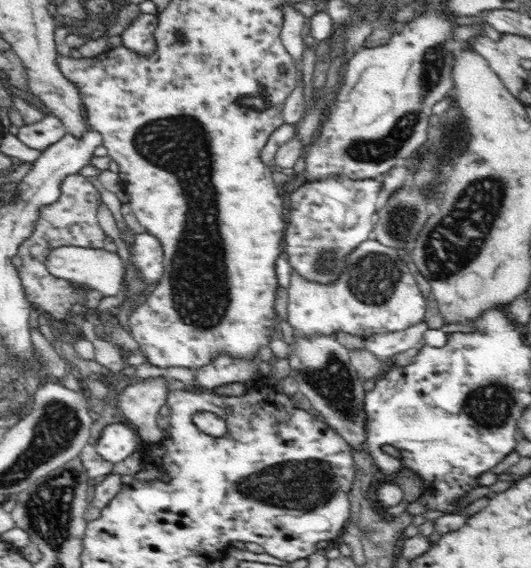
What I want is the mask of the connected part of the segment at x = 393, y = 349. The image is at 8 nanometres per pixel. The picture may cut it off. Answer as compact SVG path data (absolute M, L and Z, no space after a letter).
M425 320L406 328L404 331L386 334L375 334L364 339L364 348L374 354L378 360L384 362L408 348L419 348L423 343L423 334L428 330Z

